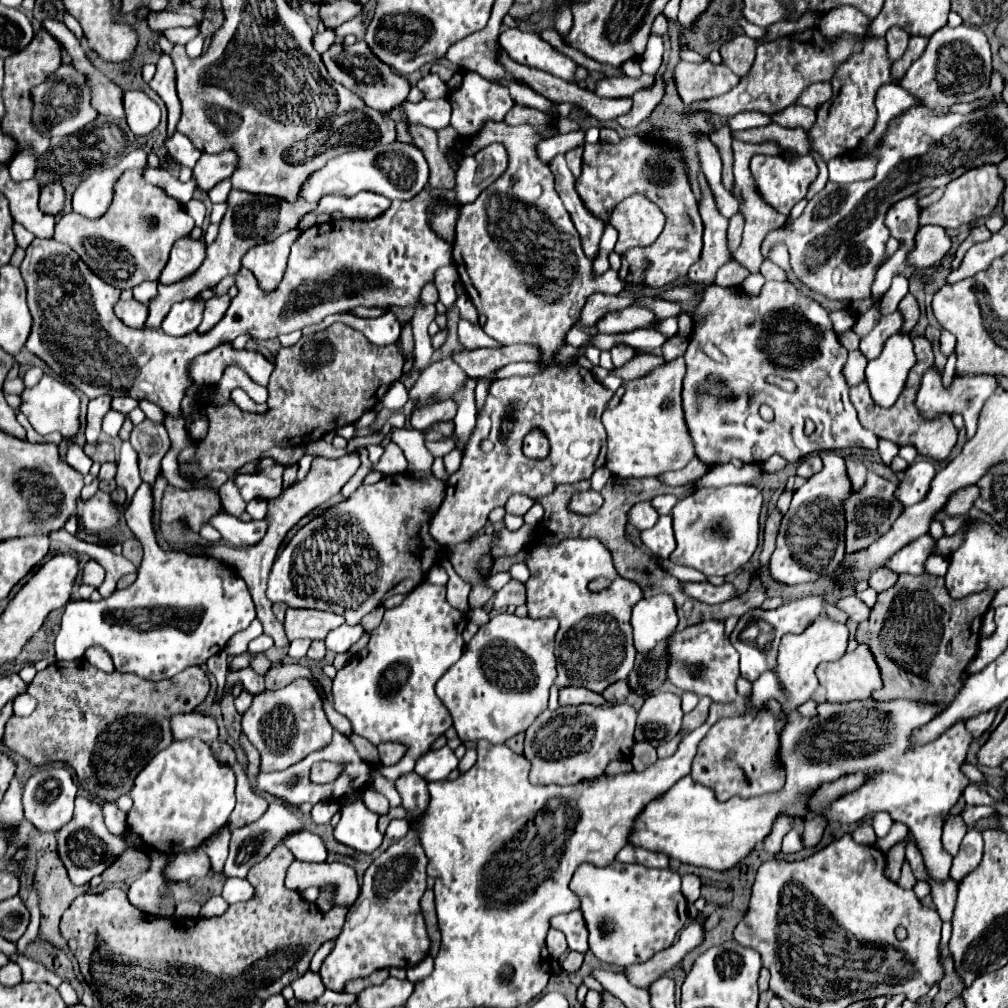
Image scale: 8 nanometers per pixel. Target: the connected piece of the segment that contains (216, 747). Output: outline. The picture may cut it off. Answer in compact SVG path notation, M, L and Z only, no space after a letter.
M218 740L210 746L212 748L212 752L214 752L214 756L220 760L220 762L224 762L224 764L234 764L236 762L236 756L234 756L234 750L228 746L228 744L220 744Z

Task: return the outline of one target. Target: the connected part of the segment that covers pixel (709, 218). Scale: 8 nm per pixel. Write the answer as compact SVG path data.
M700 174L698 180L702 188L700 216L704 222L704 246L702 246L700 260L688 270L688 278L690 282L704 284L704 282L714 282L718 268L724 266L728 260L732 260L732 256L726 246L728 220L720 216L720 212L716 210L716 204L714 204L714 198L710 194L704 174Z

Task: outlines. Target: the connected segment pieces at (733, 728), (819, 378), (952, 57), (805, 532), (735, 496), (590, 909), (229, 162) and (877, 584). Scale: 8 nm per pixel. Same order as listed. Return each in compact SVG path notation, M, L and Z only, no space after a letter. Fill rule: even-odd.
M746 710L740 716L718 720L700 742L690 776L712 788L718 800L776 792L784 786L784 770L778 764L778 732L778 720L768 710Z
M766 282L760 296L750 296L738 288L722 288L712 284L700 296L692 318L698 320L698 326L694 328L690 346L684 354L688 372L684 378L682 398L686 424L696 444L696 456L704 460L704 464L726 464L732 458L738 458L748 464L760 464L772 454L780 454L790 462L798 462L810 452L840 448L878 448L878 438L860 424L856 410L848 398L848 384L842 372L848 352L844 352L844 348L836 344L836 332L832 330L828 312L818 302L806 298L788 282ZM702 316L706 316L706 322L700 322ZM774 380L790 380L796 384L796 390L786 392L776 386ZM748 392L752 396L764 396L764 402L770 404L774 410L772 422L764 422L756 418L754 412L750 412L752 400L746 398ZM806 418L816 424L812 436L804 432ZM794 426L796 450L792 436Z
M960 24L958 28L944 26L930 36L924 54L910 66L900 86L920 98L924 106L936 112L948 112L950 104L984 98L988 94L990 74L992 62L986 34L980 28L968 24Z
M822 452L820 458L824 468L794 492L792 504L782 516L776 538L776 550L768 564L770 578L786 586L816 582L818 578L832 576L832 572L842 562L846 520L844 512L840 512L840 504L850 492L850 480L846 476L842 456L834 452Z
M752 484L722 488L698 488L692 496L682 498L674 510L676 550L670 560L700 570L706 576L728 576L744 566L758 546L758 516L762 492Z
M614 860L610 866L598 868L594 864L580 864L578 870L572 876L570 890L580 898L580 912L584 916L586 928L588 928L588 944L590 952L606 964L614 966L632 966L642 964L648 958L652 958L656 952L666 950L676 940L676 934L684 928L688 920L688 908L686 898L680 892L680 876L672 872L670 868L664 870L652 870L642 864L622 864ZM602 922L612 924L612 932L600 930Z
M220 152L220 154L202 154L202 158L192 168L192 178L196 186L208 192L220 180L230 178L236 168L236 154L234 152Z
M884 568L884 570L872 572L870 578L868 578L868 584L870 584L876 592L884 592L884 590L892 588L892 584L896 582L896 578L898 578L898 576L896 576L894 572L888 572L888 570Z

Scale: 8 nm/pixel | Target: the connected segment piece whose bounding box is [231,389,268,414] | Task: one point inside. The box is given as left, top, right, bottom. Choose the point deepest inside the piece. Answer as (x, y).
(242, 400)

